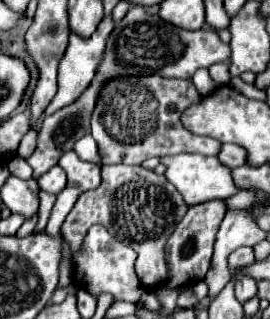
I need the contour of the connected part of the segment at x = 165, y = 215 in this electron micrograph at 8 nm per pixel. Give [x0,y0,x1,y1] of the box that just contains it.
[61,164,189,290]

